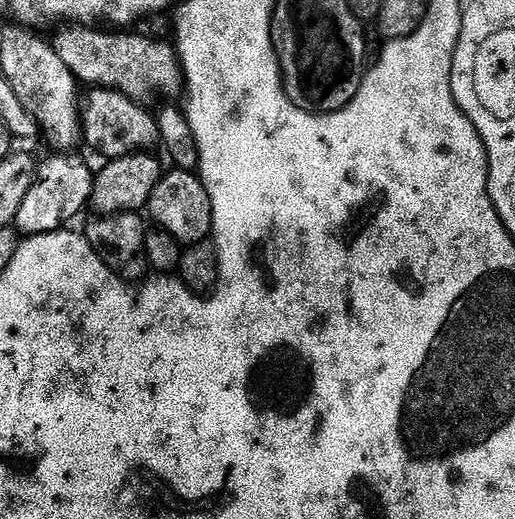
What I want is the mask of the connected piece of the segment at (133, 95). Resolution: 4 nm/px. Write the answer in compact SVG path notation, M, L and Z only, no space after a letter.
M74 24L51 39L52 47L79 83L94 88L117 90L132 100L146 102L154 90L172 90L180 84L182 67L175 47L136 32L116 30L100 32L98 28Z

